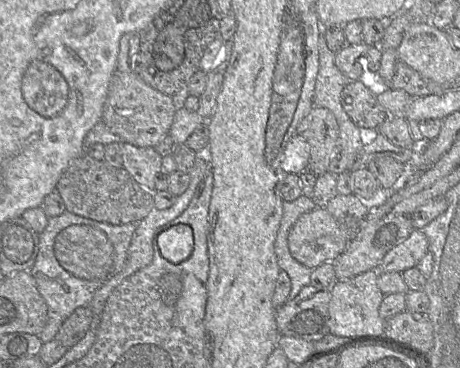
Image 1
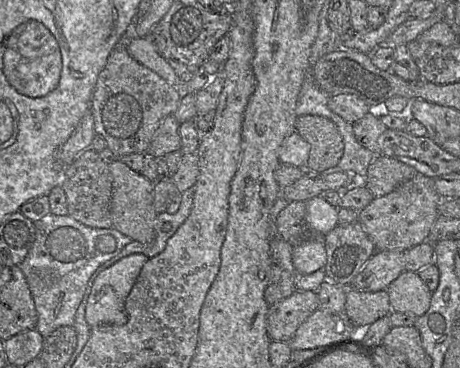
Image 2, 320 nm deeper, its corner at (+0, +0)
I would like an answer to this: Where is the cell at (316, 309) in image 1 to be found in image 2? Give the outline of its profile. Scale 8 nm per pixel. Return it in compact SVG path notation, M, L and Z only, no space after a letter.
M296 289L290 296L269 306L266 316L266 330L271 341L290 342L299 326L319 308L317 291Z

